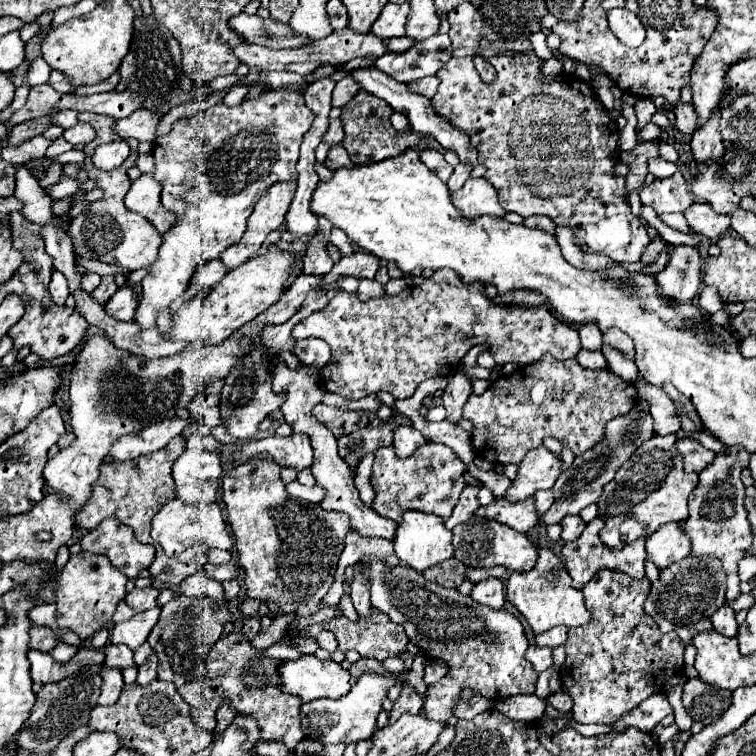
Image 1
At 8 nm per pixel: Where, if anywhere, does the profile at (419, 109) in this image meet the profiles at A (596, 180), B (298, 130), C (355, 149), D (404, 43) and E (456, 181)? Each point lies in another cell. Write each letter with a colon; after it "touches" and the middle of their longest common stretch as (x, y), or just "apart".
A: touches (455, 127)
B: apart
C: touches (379, 97)
D: apart
E: touches (467, 163)

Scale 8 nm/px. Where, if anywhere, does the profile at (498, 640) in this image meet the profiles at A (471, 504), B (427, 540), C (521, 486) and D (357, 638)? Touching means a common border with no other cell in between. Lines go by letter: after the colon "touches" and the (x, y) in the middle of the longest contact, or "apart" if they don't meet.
A: apart
B: touches (412, 568)
C: apart
D: touches (393, 621)

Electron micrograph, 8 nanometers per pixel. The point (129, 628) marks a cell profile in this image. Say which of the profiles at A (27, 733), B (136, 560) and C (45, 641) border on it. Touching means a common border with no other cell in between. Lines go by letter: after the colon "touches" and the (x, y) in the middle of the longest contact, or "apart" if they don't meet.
A: apart
B: apart
C: apart

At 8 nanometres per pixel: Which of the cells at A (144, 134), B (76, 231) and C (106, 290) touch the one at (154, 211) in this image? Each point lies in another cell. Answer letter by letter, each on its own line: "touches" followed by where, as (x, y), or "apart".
A: apart
B: touches (139, 213)
C: apart

